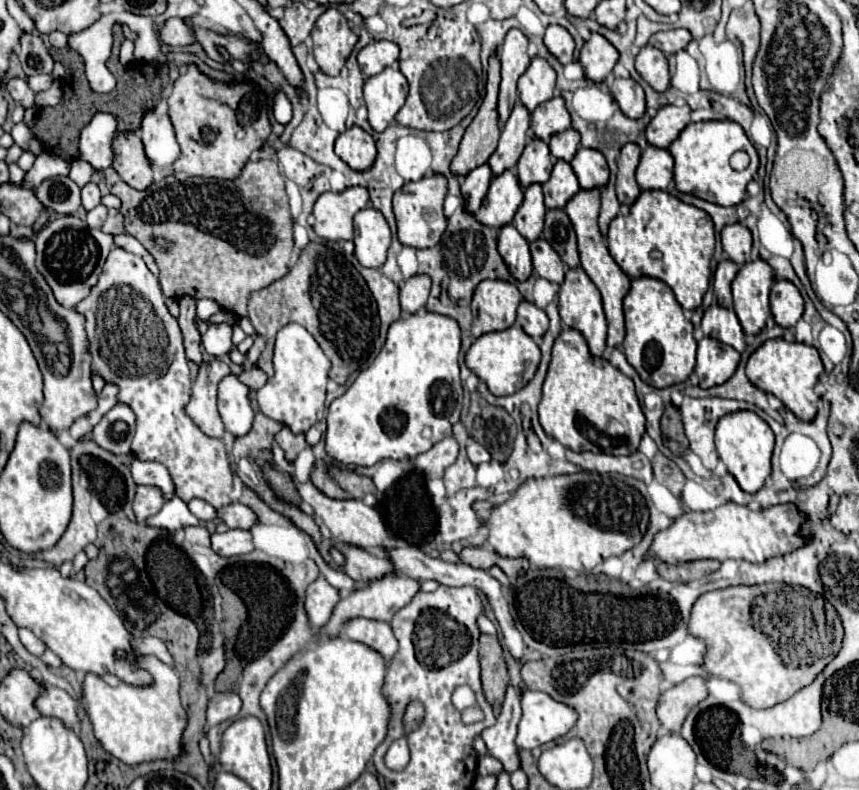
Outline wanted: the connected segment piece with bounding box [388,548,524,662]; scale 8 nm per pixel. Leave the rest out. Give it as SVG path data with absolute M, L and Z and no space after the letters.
M394 548L394 550L388 550L388 556L394 562L394 566L398 566L398 570L402 570L410 578L416 578L416 580L436 580L436 582L446 584L446 586L466 586L468 584L468 586L474 586L474 588L482 590L488 596L488 600L490 600L490 604L494 608L494 616L498 620L498 626L500 626L500 630L504 634L504 640L506 640L506 646L508 646L512 658L516 662L520 662L520 658L524 654L522 636L518 634L518 630L514 626L514 620L512 620L512 616L508 612L508 604L506 604L506 600L502 596L502 590L500 590L498 580L494 580L486 570L478 570L478 568L472 568L472 566L466 566L466 564L444 562L440 558L430 558L428 554L424 554L424 552L416 550L416 548Z

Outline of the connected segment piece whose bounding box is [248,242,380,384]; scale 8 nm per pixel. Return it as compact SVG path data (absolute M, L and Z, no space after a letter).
M310 242L306 250L302 250L296 266L284 278L272 282L268 288L250 292L248 316L256 328L256 334L266 334L266 350L262 352L256 366L268 376L274 374L274 336L290 322L302 324L320 344L332 362L330 378L336 384L346 384L348 376L366 368L378 352L380 318L376 302L358 270L340 252L324 244Z

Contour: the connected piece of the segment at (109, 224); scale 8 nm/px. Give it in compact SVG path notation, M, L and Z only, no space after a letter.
M108 210L108 220L102 226L104 232L108 234L122 234L124 232L124 224L122 224L122 214L118 210Z

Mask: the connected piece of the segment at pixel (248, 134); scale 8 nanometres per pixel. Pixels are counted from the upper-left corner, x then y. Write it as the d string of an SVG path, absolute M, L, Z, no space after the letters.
M188 66L176 80L168 98L168 116L182 148L182 156L173 164L174 172L220 180L238 178L248 156L258 150L272 132L266 100L268 94L258 90L258 86L248 78L224 86L206 78L196 66Z

